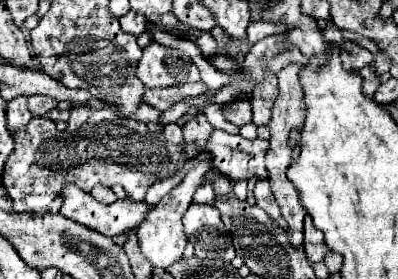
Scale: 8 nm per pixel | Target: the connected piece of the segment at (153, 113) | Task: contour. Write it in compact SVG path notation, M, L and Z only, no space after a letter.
M142 105L142 109L134 115L134 119L138 119L138 121L142 121L142 123L150 123L150 121L154 121L154 123L158 123L160 121L160 111L156 111L156 109L150 109L150 105Z

